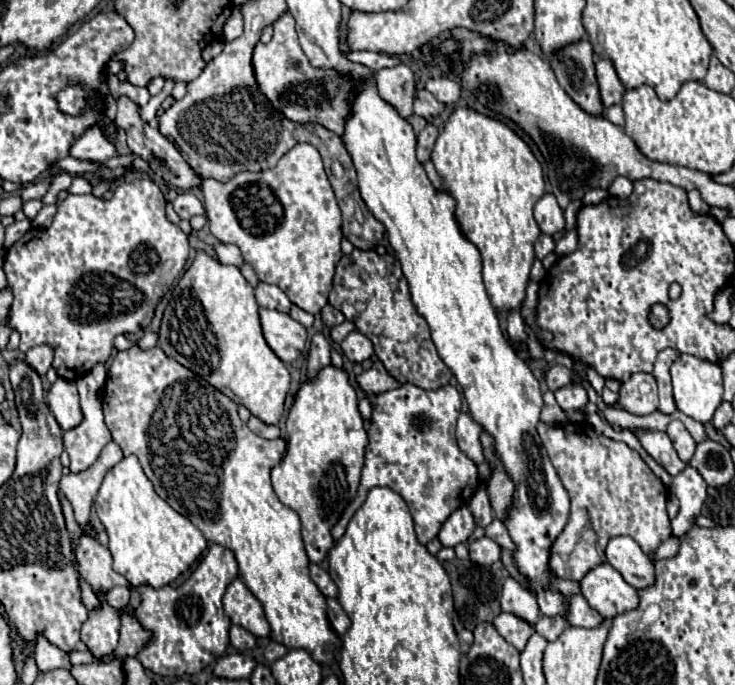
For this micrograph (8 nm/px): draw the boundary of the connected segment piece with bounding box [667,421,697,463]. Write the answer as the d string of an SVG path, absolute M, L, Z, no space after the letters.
M671 421L669 427L667 427L667 435L671 437L671 441L673 441L675 451L679 453L679 457L687 463L693 457L697 443L693 441L693 437L685 429L685 425L681 421Z

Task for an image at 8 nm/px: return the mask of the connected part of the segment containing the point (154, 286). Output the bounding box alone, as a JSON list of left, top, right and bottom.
[3,179,189,381]

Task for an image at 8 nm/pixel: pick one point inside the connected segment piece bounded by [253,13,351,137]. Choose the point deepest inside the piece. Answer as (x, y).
(292, 85)

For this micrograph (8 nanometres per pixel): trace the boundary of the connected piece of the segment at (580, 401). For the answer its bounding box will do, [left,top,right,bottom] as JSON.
[555,385,587,413]

